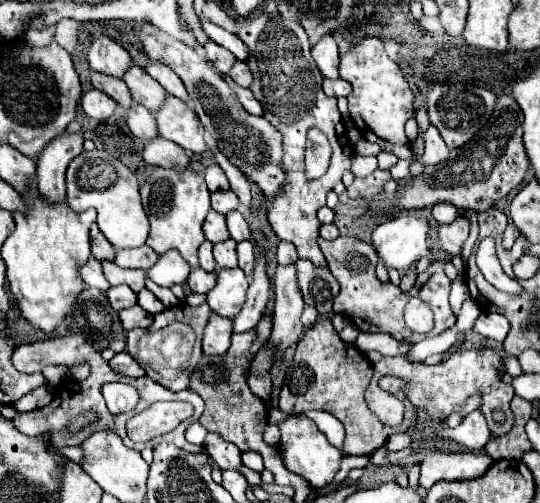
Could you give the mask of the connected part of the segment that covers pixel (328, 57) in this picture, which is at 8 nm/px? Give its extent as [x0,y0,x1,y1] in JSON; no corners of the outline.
[311,35,339,79]

